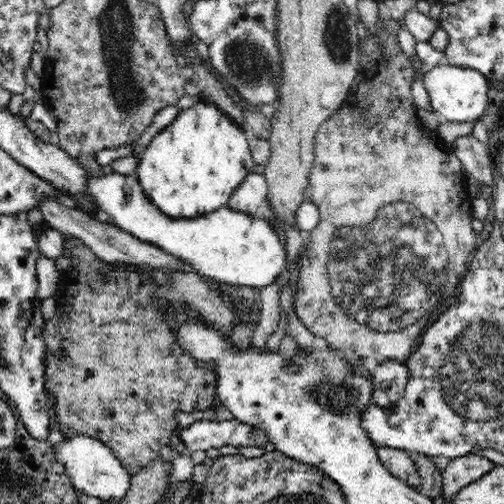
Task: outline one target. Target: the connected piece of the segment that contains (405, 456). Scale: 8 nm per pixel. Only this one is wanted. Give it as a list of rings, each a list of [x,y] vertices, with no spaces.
[[[390,447],[377,448],[382,464],[388,468],[396,478],[406,482],[411,487],[417,487],[421,478],[415,465],[414,455],[405,450],[391,449]]]

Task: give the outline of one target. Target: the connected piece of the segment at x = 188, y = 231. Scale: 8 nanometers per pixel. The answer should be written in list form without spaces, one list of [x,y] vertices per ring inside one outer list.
[[[115,171],[106,175],[90,174],[86,182],[86,197],[90,197],[91,208],[98,216],[110,217],[110,222],[118,228],[144,242],[158,246],[170,256],[185,262],[197,274],[216,283],[261,289],[272,285],[282,272],[288,270],[285,245],[280,243],[276,231],[260,215],[249,215],[230,207],[222,207],[196,218],[170,218],[150,202],[135,175],[118,174]]]

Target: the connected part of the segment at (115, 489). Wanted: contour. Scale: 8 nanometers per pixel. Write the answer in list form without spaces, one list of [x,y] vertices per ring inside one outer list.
[[[78,434],[67,435],[70,440],[64,440],[60,446],[54,448],[54,456],[58,462],[66,466],[68,476],[72,476],[73,487],[80,493],[99,498],[102,502],[122,500],[130,488],[131,474],[121,465],[113,450],[106,446],[101,439],[93,435]]]

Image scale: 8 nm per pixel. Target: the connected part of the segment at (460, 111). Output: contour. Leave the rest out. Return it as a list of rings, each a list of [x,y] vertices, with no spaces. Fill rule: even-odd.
[[[441,64],[428,68],[423,75],[423,82],[430,97],[430,106],[439,113],[444,121],[476,122],[484,116],[489,103],[488,78],[469,67]]]

